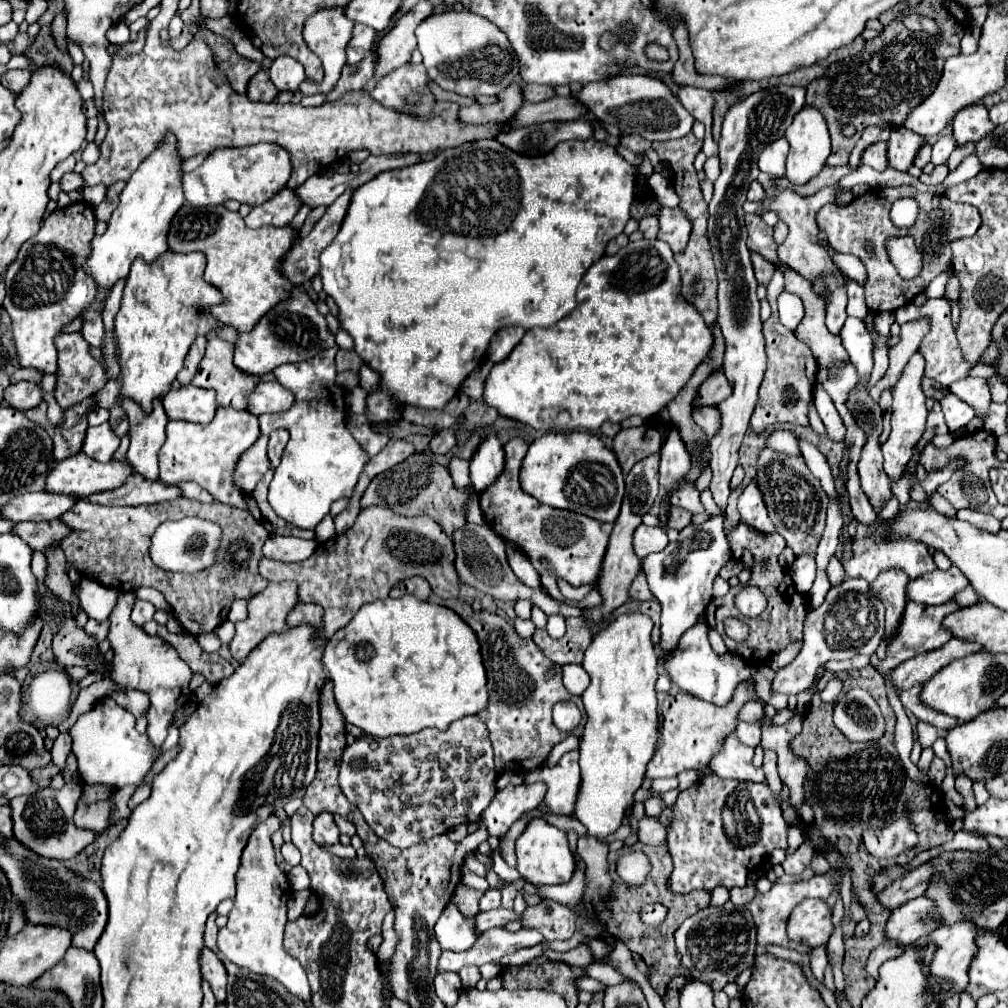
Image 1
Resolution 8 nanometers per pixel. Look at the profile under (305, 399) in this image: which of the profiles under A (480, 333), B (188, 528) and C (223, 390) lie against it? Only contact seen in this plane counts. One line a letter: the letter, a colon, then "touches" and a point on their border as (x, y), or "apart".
A: touches (349, 336)
B: apart
C: apart

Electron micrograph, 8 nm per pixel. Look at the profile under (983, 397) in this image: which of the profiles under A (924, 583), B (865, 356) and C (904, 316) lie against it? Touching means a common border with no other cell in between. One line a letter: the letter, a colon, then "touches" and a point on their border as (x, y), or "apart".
A: apart
B: apart
C: touches (957, 380)

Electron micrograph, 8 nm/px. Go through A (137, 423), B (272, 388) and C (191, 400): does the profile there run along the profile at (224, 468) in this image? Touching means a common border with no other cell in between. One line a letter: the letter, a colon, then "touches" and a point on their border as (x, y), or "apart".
A: touches (160, 448)
B: touches (251, 413)
C: touches (196, 422)

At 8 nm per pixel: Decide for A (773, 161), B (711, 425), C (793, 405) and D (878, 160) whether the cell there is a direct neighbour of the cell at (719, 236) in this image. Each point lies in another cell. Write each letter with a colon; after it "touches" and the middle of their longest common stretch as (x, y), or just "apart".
A: touches (763, 150)
B: touches (720, 423)
C: touches (763, 373)
D: apart

